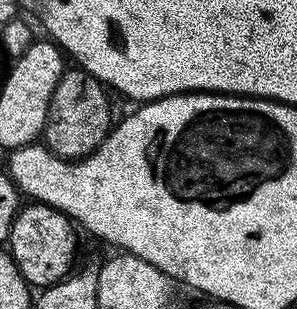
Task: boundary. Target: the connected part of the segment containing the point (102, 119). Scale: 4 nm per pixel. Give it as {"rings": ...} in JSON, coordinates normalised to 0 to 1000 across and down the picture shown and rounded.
{"rings":[[[266,214],[219,227],[202,246],[195,278],[182,278],[182,304],[168,317],[162,379],[141,430],[155,476],[182,502],[253,524],[300,505],[354,453],[377,411],[354,275]]]}

